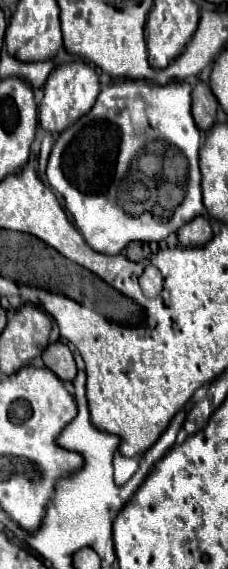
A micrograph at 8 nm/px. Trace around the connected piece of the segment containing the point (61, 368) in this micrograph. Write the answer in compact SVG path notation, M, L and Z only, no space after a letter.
M61 342L49 344L49 348L43 352L43 362L45 362L45 368L49 368L63 382L73 380L77 374L73 352L69 350L67 344L61 344Z

